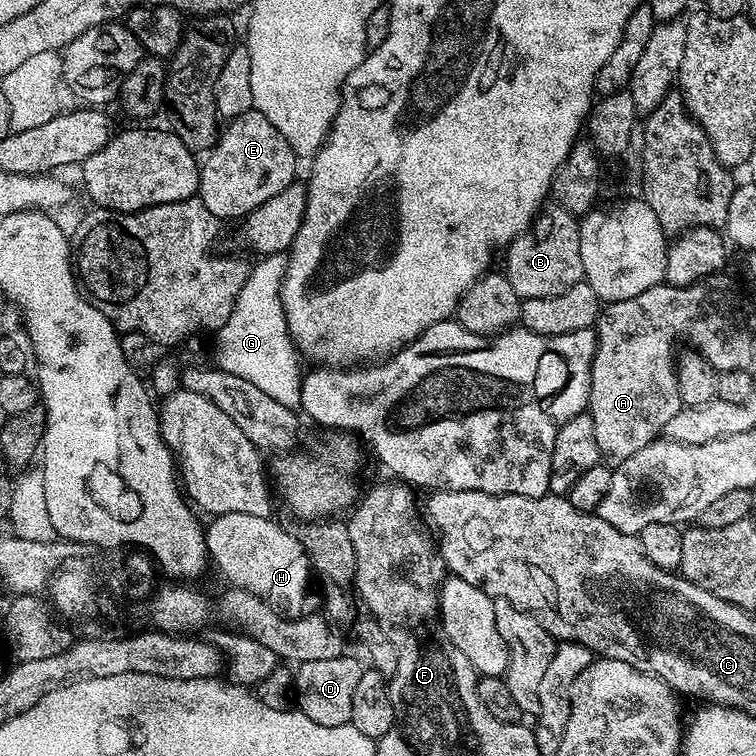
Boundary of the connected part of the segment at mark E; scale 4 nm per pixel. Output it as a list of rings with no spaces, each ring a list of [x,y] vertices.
[[[253,110],[242,114],[237,120],[231,121],[227,127],[228,129],[224,128],[219,133],[216,144],[203,157],[200,164],[200,190],[198,193],[198,199],[204,203],[206,210],[210,210],[210,214],[214,214],[216,219],[221,222],[236,219],[239,221],[258,206],[262,206],[262,202],[274,198],[274,194],[278,194],[278,190],[286,190],[286,186],[297,179],[298,157],[286,142],[286,138],[282,138],[282,134],[278,134],[278,130],[274,126],[274,122],[270,122],[270,118]]]

